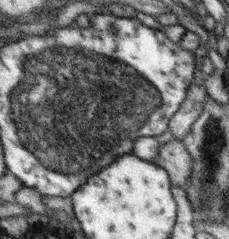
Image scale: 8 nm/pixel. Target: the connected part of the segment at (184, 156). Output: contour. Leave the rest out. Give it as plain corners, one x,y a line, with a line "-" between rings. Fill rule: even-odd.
174,140
161,145
159,155
152,162
163,166
174,186
186,187
193,173
194,159
185,145
186,140

